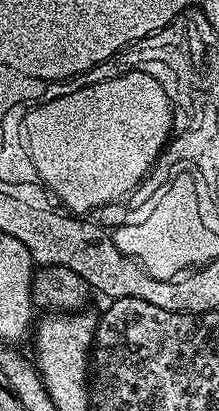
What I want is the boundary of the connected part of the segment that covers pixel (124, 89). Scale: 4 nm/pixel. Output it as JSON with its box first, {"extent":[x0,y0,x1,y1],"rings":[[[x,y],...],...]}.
{"extent":[29,71,173,215],"rings":[[[143,71],[133,73],[133,77],[121,77],[121,81],[105,81],[105,85],[93,86],[93,98],[95,105],[91,104],[90,96],[82,96],[81,93],[73,93],[73,97],[65,97],[62,101],[53,101],[53,105],[45,105],[34,117],[29,118],[29,146],[33,149],[33,161],[37,161],[37,169],[45,173],[45,178],[40,184],[44,188],[49,188],[59,200],[64,208],[73,215],[89,215],[99,208],[120,202],[120,197],[125,197],[137,184],[143,182],[149,176],[149,170],[156,166],[158,158],[165,152],[169,144],[169,138],[173,136],[173,107],[169,104],[169,96],[163,91],[159,79],[147,75]]]}

